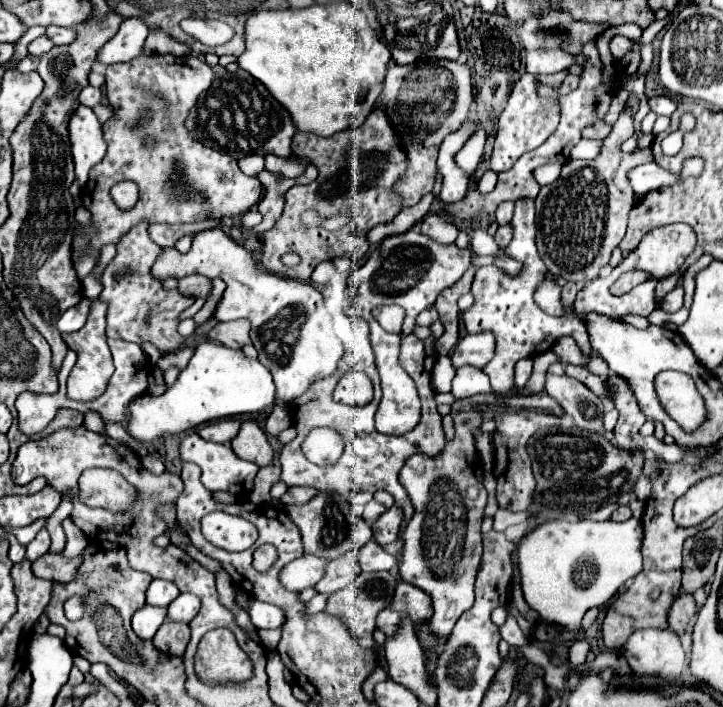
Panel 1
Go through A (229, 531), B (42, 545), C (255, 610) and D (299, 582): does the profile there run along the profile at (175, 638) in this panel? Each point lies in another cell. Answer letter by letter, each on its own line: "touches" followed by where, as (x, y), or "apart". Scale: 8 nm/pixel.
A: apart
B: apart
C: apart
D: apart

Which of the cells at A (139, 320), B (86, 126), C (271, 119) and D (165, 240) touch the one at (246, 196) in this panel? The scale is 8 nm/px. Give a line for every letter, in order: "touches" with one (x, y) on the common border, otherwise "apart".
A: touches (133, 226)
B: touches (106, 149)
C: touches (199, 140)
D: touches (186, 222)

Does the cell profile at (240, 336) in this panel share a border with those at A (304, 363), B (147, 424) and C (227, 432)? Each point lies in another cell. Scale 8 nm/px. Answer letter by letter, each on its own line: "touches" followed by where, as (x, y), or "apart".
A: touches (238, 319)
B: touches (229, 347)
C: apart

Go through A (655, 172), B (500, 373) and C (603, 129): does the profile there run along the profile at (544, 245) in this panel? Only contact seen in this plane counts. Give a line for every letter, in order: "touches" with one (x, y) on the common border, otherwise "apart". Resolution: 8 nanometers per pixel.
A: touches (629, 170)
B: touches (535, 236)
C: touches (608, 133)

